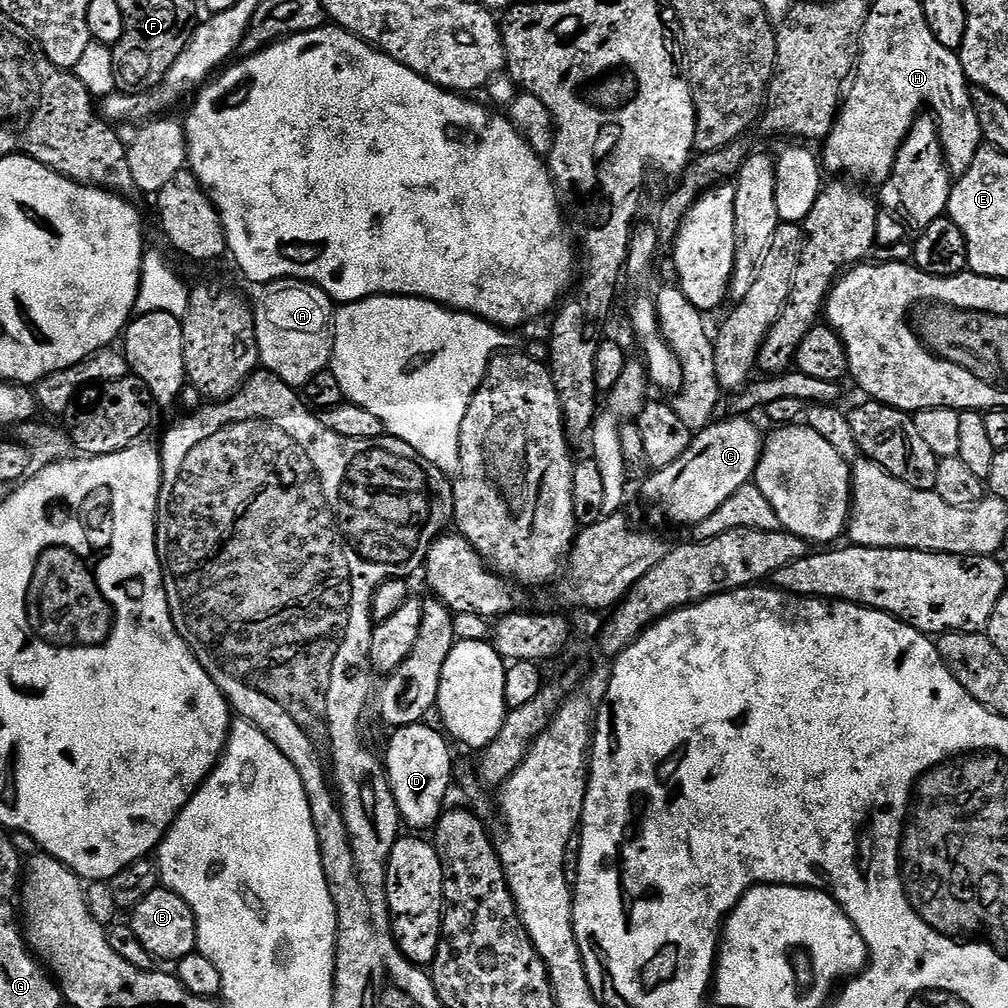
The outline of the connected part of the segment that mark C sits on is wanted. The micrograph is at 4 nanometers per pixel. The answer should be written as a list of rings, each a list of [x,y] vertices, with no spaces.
[[[730,416],[699,431],[682,457],[670,466],[655,469],[642,483],[642,492],[652,502],[662,501],[662,510],[676,524],[695,526],[722,506],[731,494],[749,483],[760,464],[763,433],[746,416]]]

